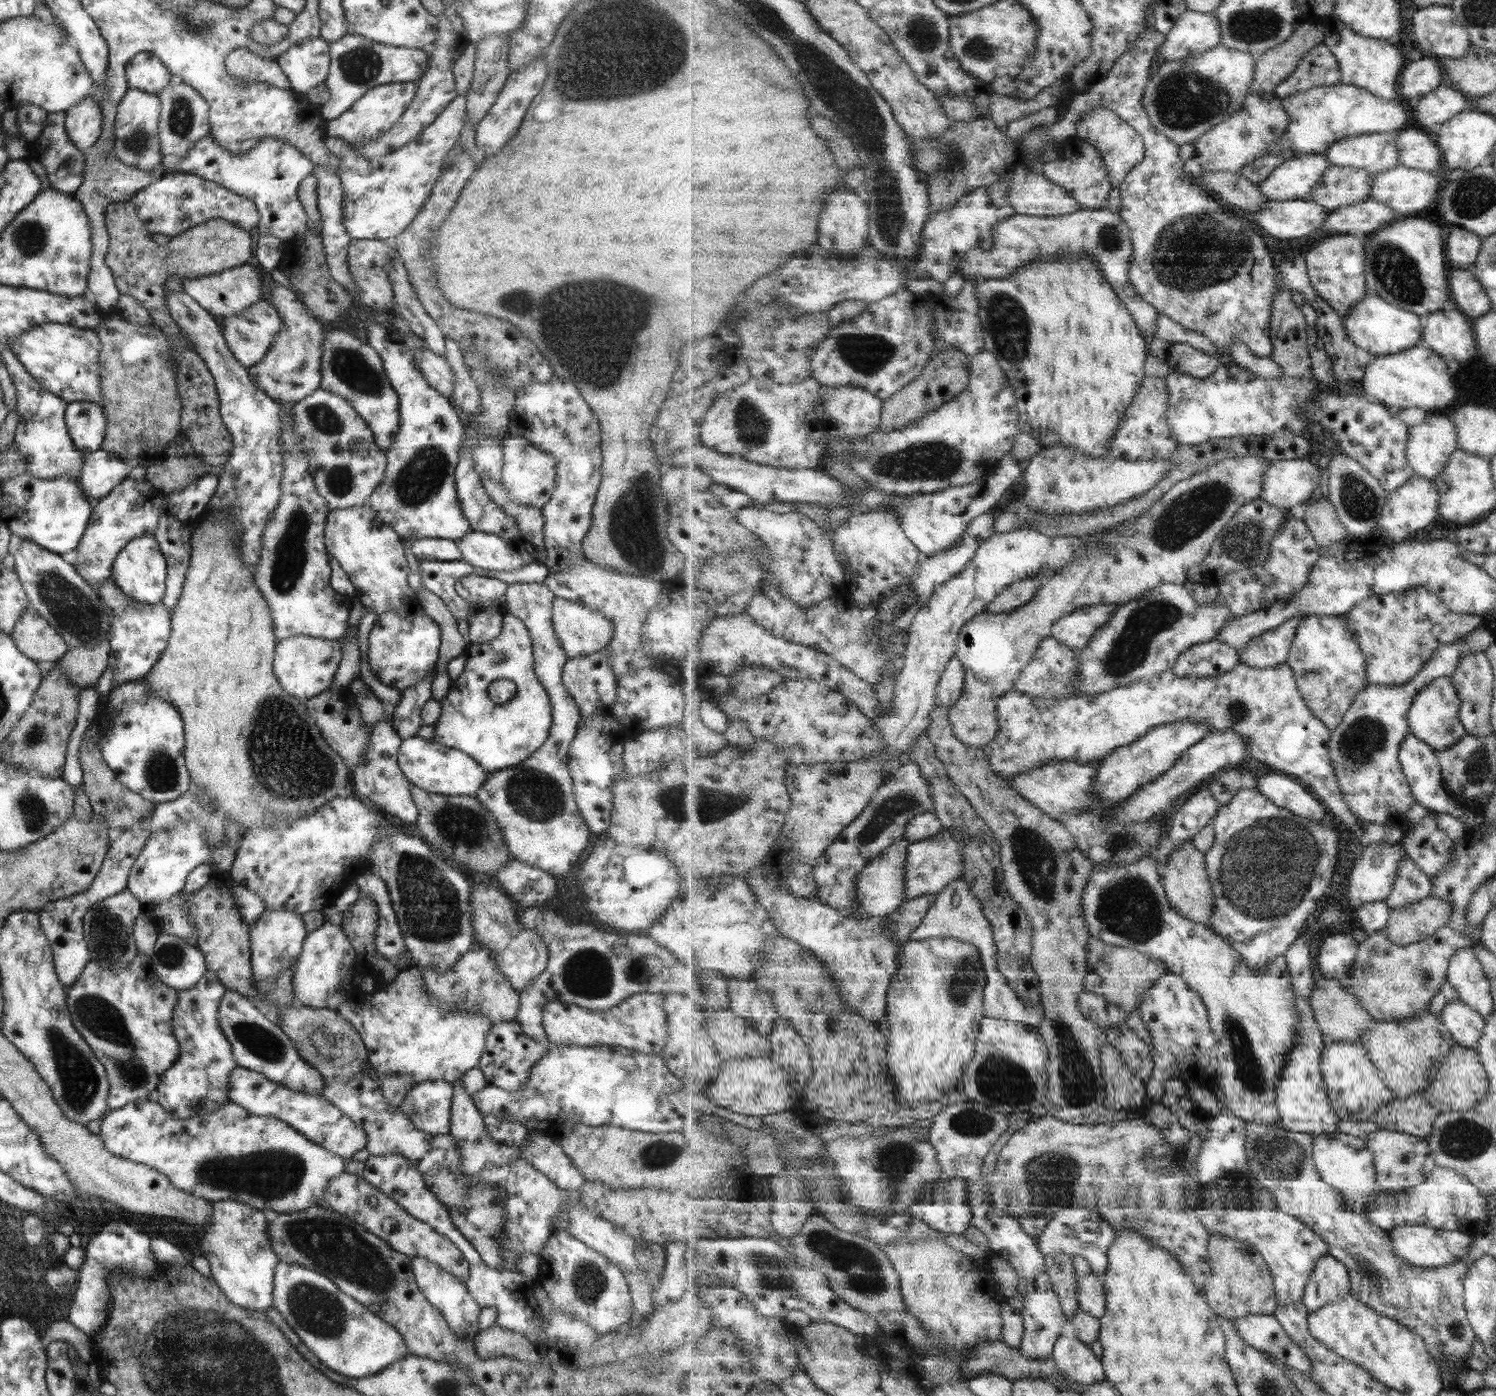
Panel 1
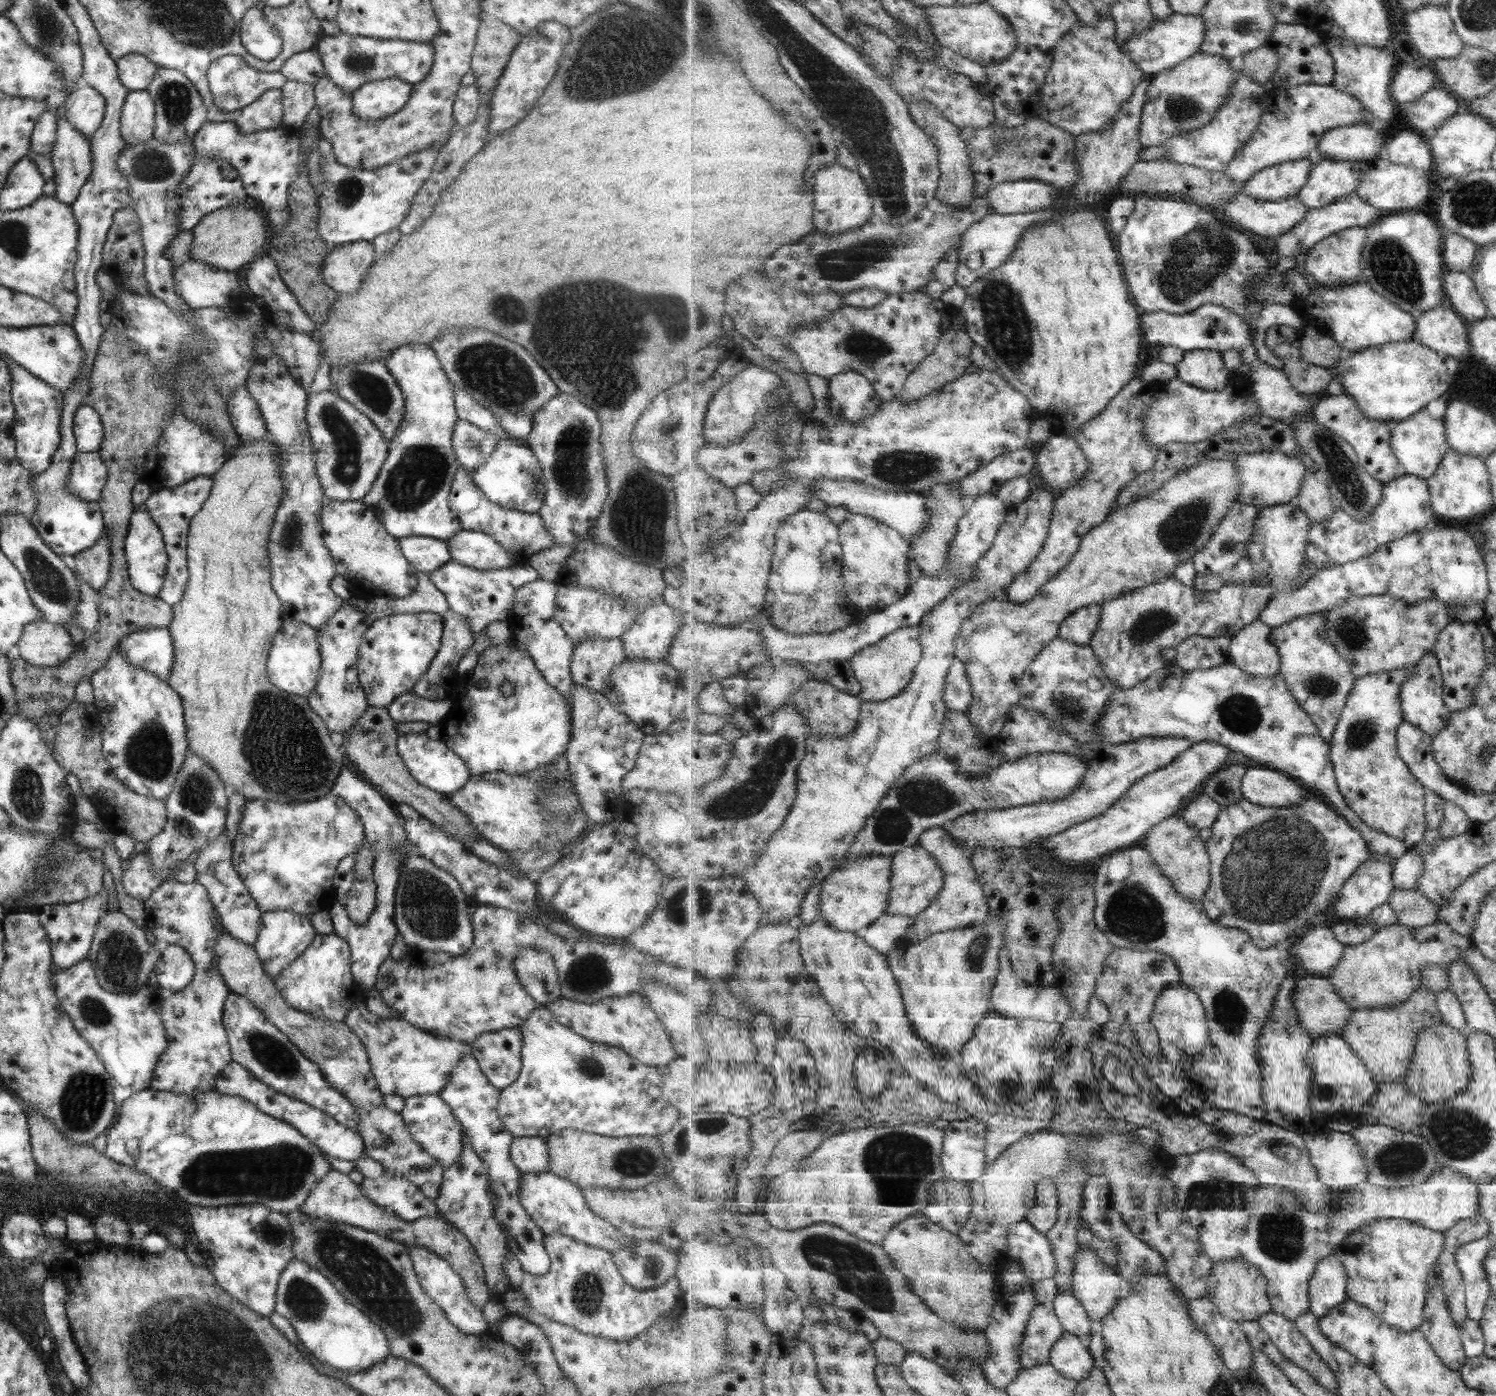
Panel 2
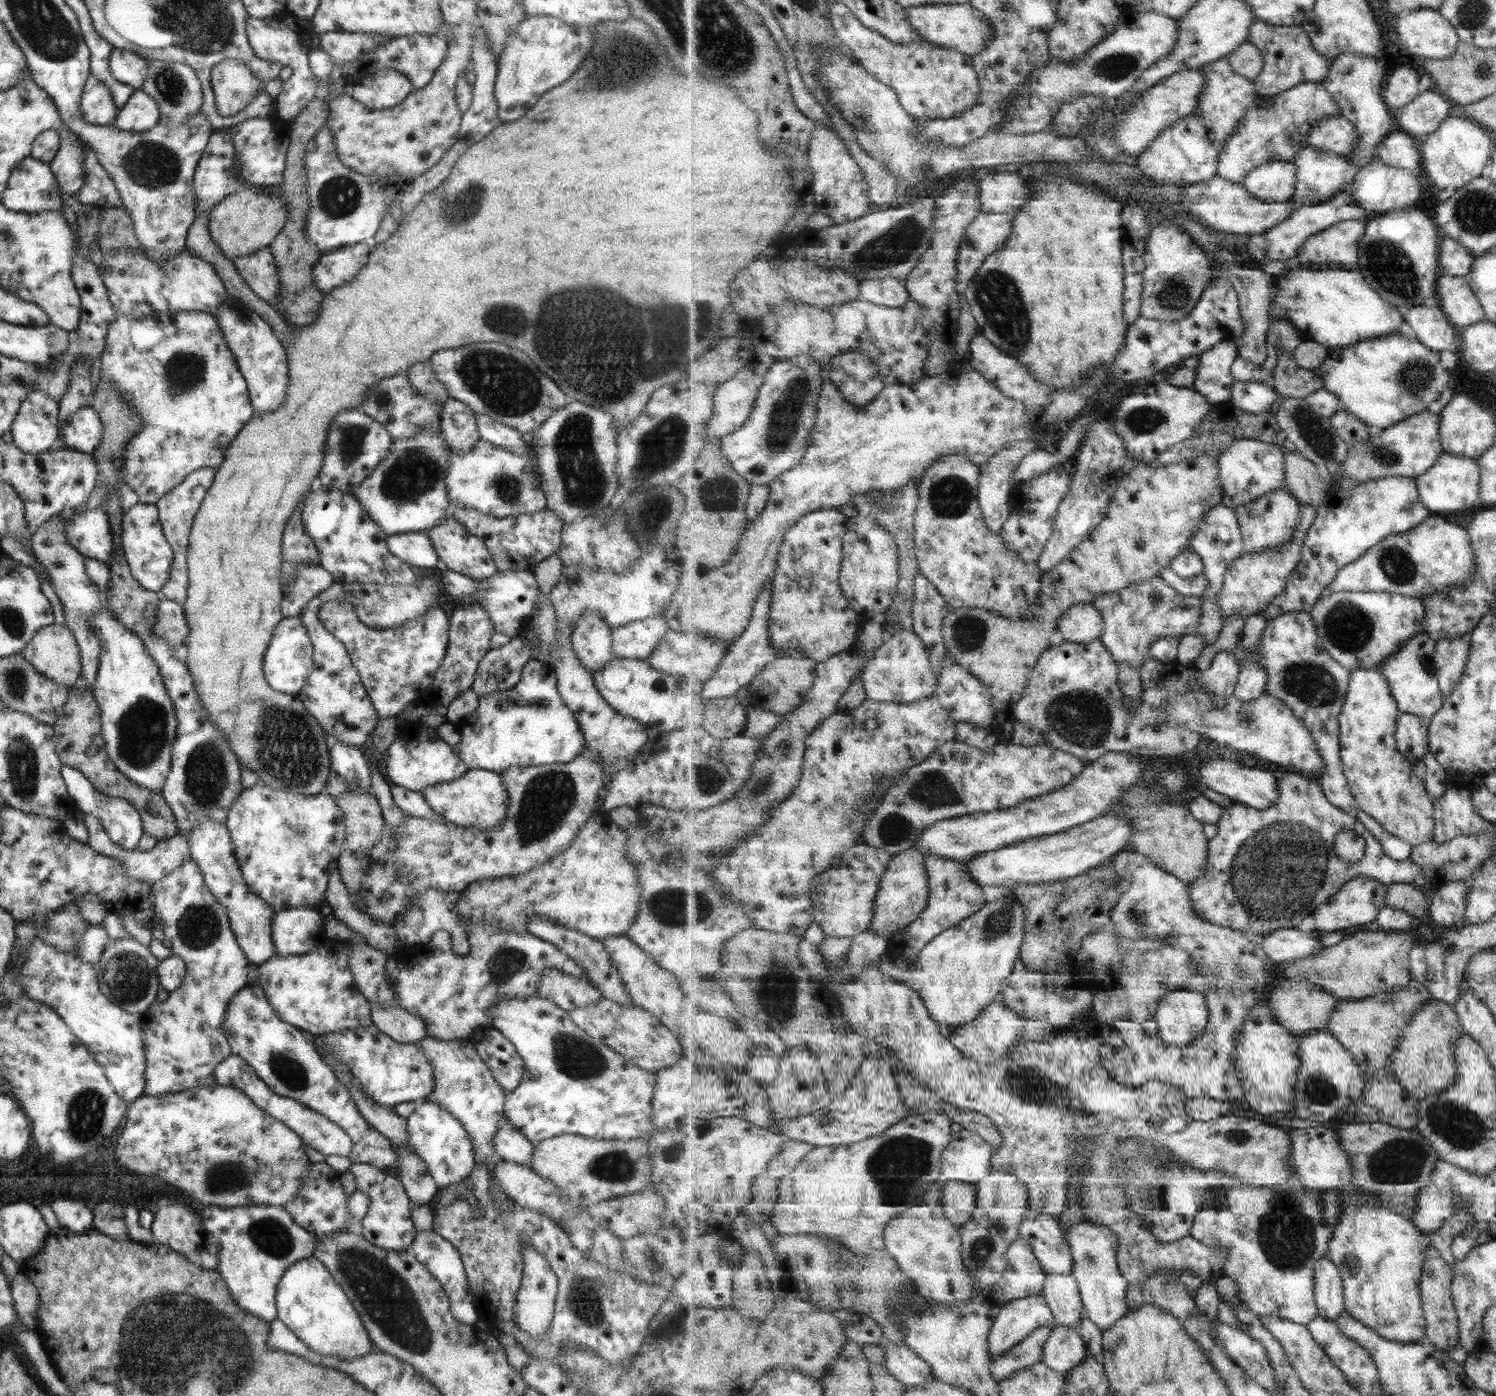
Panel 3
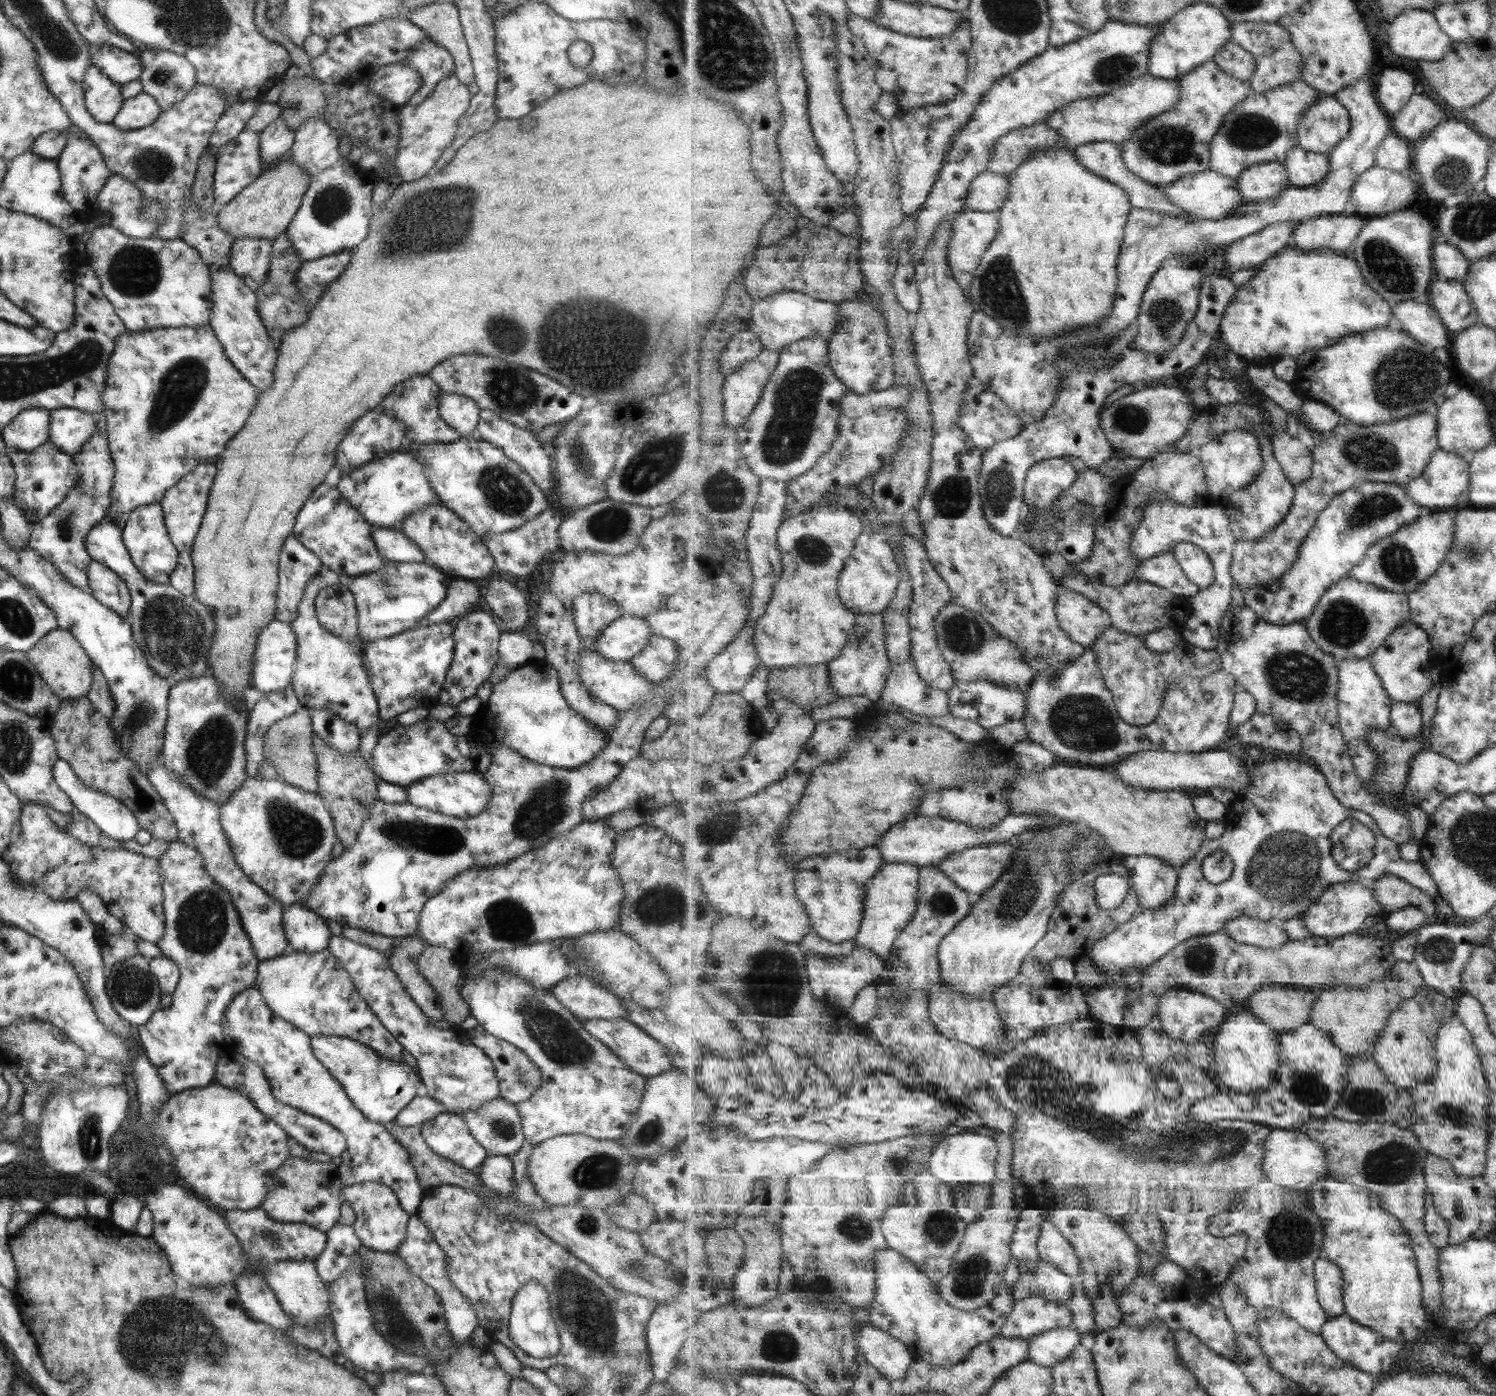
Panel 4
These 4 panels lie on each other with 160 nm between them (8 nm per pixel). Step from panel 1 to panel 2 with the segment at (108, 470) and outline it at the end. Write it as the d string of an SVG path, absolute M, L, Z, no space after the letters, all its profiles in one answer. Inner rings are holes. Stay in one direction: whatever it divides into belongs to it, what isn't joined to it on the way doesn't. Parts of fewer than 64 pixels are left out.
M98 451L78 452L72 460L66 489L84 501L97 501L105 484L108 470Z

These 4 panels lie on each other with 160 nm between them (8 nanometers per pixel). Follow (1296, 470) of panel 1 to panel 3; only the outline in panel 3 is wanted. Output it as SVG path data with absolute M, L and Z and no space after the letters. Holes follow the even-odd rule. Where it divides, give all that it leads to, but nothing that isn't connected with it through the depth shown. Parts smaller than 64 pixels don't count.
M1240 438L1222 450L1222 455L1217 458L1220 466L1220 481L1224 490L1223 503L1233 509L1286 486L1286 454L1285 449L1280 445Z

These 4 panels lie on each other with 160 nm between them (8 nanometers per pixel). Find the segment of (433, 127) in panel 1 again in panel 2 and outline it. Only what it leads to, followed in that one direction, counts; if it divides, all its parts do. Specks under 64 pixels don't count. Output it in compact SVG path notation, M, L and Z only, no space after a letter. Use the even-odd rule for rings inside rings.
M329 141L318 142L318 155L322 166L324 184L318 199L318 237L330 248L357 241L370 242L373 238L398 228L409 214L417 191L429 178L439 147L420 151L388 162L375 170L359 170L343 166L336 161Z

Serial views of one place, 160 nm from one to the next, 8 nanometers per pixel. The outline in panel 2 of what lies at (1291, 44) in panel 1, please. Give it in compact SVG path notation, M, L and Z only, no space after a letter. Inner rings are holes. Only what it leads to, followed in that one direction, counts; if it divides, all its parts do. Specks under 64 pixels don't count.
M1268 46L1249 52L1242 58L1244 63L1241 71L1264 86L1274 78L1274 74L1280 67L1280 56Z

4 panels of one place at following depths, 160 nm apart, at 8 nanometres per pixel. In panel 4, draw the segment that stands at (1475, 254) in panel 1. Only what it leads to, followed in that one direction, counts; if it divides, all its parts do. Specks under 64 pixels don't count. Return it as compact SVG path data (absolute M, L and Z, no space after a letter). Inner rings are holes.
M1451 243L1437 244L1435 266L1439 278L1462 281L1468 277L1471 260Z

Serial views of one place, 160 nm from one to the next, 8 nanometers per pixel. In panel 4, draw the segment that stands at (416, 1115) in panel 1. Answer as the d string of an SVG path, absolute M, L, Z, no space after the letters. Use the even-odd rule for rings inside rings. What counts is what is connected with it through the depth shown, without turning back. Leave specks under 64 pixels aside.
M443 1111L435 1114L433 1118L422 1122L420 1133L427 1146L435 1154L454 1162L463 1170L473 1172L475 1168L481 1165L485 1157L484 1148L475 1140L473 1135L469 1134L466 1122L457 1113Z

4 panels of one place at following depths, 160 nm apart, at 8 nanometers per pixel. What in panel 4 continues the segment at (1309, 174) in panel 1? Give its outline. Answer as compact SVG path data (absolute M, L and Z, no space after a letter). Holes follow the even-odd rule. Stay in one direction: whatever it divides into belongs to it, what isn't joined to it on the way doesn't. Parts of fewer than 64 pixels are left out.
M1278 162L1250 166L1237 179L1246 203L1269 201L1293 186L1285 165Z

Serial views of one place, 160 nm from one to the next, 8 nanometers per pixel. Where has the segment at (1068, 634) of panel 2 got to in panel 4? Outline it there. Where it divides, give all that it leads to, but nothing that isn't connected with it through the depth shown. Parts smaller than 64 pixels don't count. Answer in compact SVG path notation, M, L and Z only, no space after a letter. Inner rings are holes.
M1061 585L1056 611L1061 628L1075 642L1085 647L1092 644L1112 627L1111 615L1084 594Z

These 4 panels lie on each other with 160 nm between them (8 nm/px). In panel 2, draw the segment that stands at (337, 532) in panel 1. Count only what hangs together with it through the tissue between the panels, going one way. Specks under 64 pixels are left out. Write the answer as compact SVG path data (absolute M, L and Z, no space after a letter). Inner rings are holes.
M331 500L325 503L320 512L322 524L322 539L325 548L331 555L336 574L345 578L351 587L363 588L368 597L385 597L388 599L400 599L409 596L416 587L416 578L419 573L407 562L401 554L398 539L393 538L383 528L381 522L373 516L371 508L362 501Z

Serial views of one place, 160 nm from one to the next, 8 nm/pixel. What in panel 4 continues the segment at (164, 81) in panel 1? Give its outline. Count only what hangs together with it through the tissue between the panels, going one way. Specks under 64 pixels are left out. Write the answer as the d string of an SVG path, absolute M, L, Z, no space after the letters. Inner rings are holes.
M104 44L99 48L89 45L88 49L90 64L97 67L111 82L122 85L138 80L142 66L136 54L117 49L109 44Z

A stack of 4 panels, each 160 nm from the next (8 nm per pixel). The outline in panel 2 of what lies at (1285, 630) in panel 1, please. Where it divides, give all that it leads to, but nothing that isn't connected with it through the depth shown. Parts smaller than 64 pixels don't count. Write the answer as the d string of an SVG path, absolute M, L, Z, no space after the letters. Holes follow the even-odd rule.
M1258 618L1241 629L1230 646L1233 662L1249 674L1272 677L1280 672L1282 658L1272 638L1274 628Z

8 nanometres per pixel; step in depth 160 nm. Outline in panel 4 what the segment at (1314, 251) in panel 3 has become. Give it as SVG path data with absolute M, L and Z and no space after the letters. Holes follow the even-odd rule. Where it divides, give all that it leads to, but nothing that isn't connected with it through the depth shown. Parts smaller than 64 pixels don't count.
M1327 213L1311 218L1295 228L1294 246L1305 251L1331 249L1339 254L1354 247L1356 240L1367 222L1357 214Z

